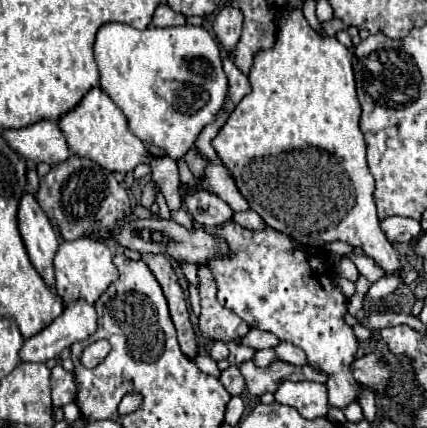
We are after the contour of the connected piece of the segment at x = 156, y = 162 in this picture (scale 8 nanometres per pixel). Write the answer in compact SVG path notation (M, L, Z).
M163 156L163 158L151 158L149 166L151 166L151 180L159 184L159 190L163 192L167 206L171 210L177 210L183 204L179 194L181 180L177 172L177 162L171 160L169 156Z

